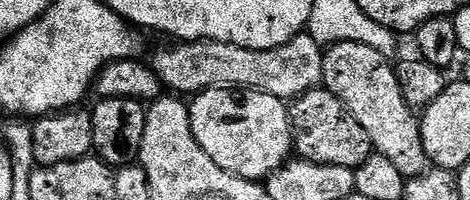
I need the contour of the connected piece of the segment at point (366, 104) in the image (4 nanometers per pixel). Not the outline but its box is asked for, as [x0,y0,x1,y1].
[322,41,428,179]

